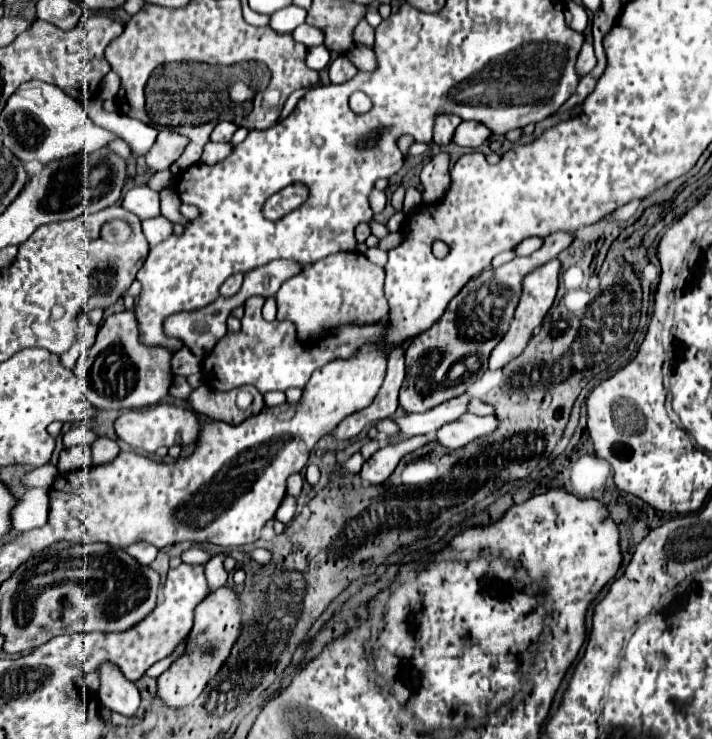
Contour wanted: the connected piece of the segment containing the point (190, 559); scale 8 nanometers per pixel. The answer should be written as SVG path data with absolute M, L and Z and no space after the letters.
M190 548L182 554L182 560L188 564L206 564L210 560L210 554L200 550L200 548Z

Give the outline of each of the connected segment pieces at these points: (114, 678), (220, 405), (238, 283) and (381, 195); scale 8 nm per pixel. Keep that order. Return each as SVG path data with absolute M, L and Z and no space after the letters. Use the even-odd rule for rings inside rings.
M102 664L100 678L100 702L126 718L132 718L140 706L140 692L136 688L122 688L122 672L114 664Z
M200 386L190 392L186 402L190 404L190 408L196 414L204 414L212 420L222 420L228 424L240 424L248 416L256 416L264 408L262 394L252 386L240 386L240 388L228 390L228 392L216 392L208 386ZM242 390L252 394L252 402L246 408L240 408L238 400L236 400L238 392L242 392Z
M236 274L236 276L230 276L222 286L220 286L220 294L222 296L234 296L236 292L240 292L242 288L242 276Z
M373 189L369 196L369 202L375 214L382 212L387 203L385 191Z

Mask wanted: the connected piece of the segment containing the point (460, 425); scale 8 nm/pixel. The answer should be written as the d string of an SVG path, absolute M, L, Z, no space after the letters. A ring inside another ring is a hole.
M464 414L456 422L450 422L442 426L436 434L438 442L456 450L464 444L470 444L472 440L478 440L486 434L492 434L498 428L496 416L476 416L476 414Z

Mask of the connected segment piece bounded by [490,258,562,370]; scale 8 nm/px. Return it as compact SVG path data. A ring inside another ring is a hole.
M554 258L548 264L542 264L540 268L534 268L532 272L528 272L528 276L524 276L522 294L520 294L518 308L514 312L514 320L510 324L510 330L504 334L504 338L498 342L498 346L490 354L490 370L498 370L498 368L506 366L510 360L514 360L516 356L522 354L522 350L530 342L530 336L532 336L534 328L538 328L542 324L544 316L548 314L548 310L550 310L550 306L552 306L552 302L556 298L560 268L562 268L562 262L558 258Z

